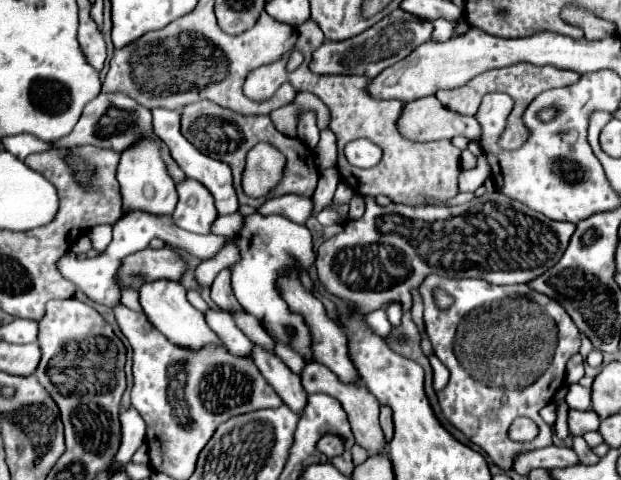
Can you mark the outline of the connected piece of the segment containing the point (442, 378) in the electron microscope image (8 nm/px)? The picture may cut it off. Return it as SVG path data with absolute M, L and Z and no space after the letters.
M429 356L429 362L431 362L431 368L433 368L433 388L435 390L441 390L447 386L449 382L449 370L439 362L437 356Z

